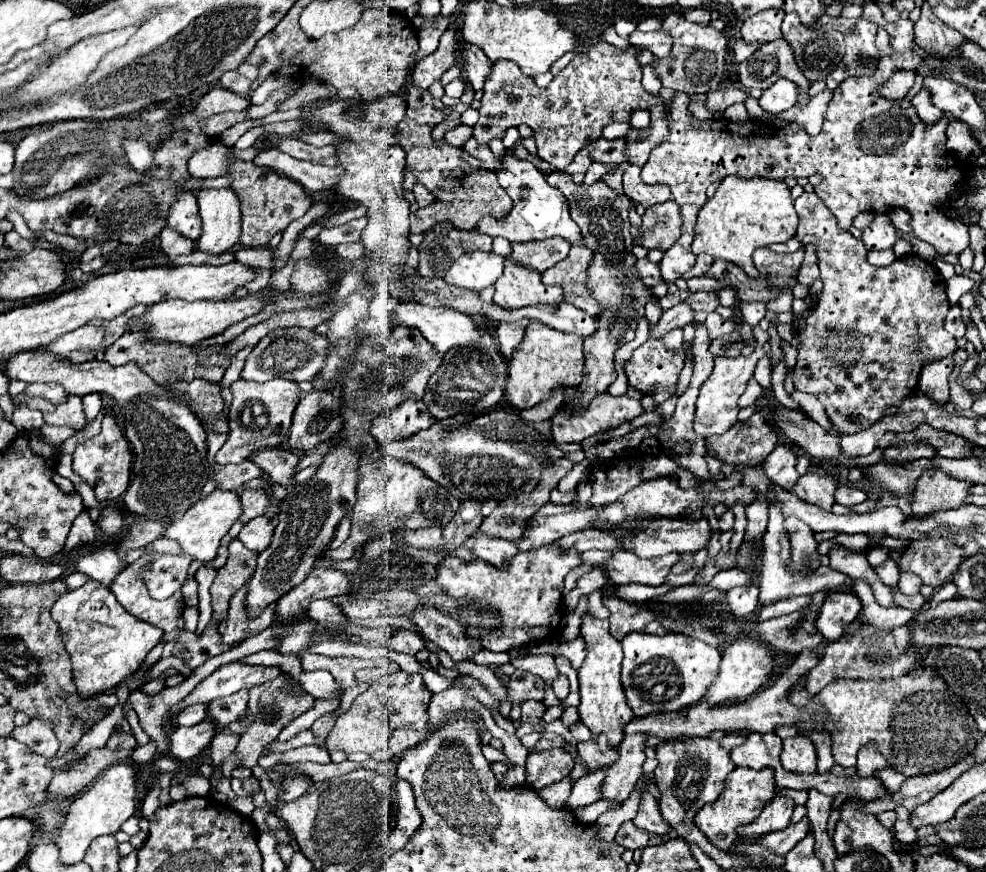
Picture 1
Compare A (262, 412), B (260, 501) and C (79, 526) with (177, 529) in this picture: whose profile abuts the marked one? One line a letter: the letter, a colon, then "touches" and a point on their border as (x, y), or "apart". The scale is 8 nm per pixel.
A: apart
B: touches (240, 505)
C: apart

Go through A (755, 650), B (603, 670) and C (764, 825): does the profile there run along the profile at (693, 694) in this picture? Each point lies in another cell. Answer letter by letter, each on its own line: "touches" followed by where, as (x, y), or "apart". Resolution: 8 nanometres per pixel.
A: touches (715, 677)
B: touches (621, 682)
C: apart

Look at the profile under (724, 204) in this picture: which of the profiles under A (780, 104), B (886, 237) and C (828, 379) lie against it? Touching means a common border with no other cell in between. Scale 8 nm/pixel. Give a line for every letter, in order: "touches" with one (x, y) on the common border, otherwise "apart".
A: apart
B: apart
C: touches (797, 217)

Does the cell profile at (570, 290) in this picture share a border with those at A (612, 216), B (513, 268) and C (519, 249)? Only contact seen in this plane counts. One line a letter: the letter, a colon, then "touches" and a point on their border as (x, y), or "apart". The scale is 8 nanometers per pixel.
A: touches (586, 278)
B: touches (552, 285)
C: touches (560, 261)

